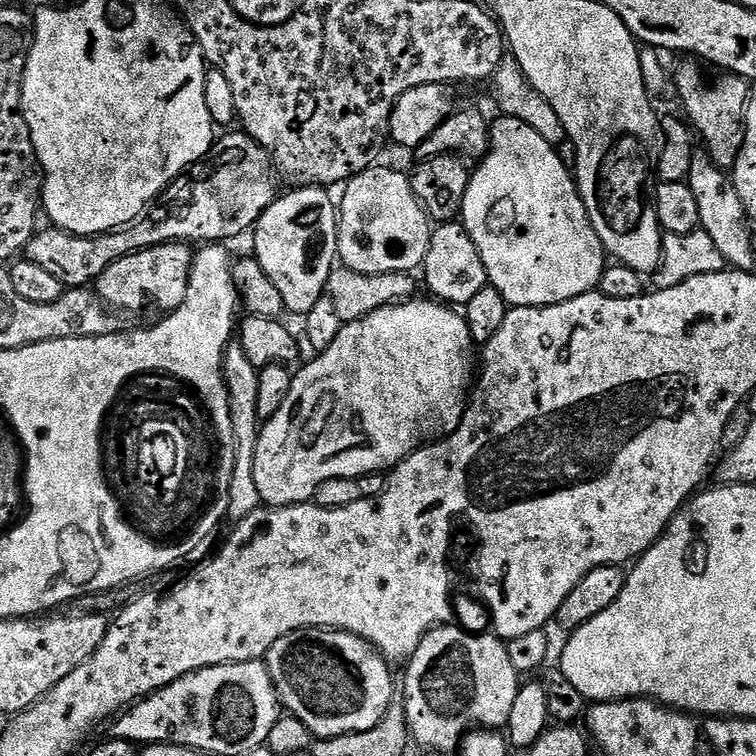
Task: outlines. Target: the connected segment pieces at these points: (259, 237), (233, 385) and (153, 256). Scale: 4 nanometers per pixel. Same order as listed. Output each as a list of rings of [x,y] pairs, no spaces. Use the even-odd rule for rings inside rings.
[[[300,186],[277,195],[255,226],[256,252],[254,259],[266,270],[289,313],[303,318],[326,294],[328,279],[338,264],[336,233],[338,204],[331,191],[320,186]]]
[[[238,340],[228,343],[224,353],[224,365],[221,368],[228,390],[228,405],[231,410],[233,441],[236,446],[235,466],[231,472],[230,490],[228,491],[227,514],[225,521],[235,526],[242,523],[261,505],[258,488],[254,484],[254,450],[257,448],[260,421],[257,416],[259,369],[246,358],[245,351]]]
[[[163,244],[126,258],[118,258],[114,266],[106,266],[96,280],[94,291],[109,309],[117,313],[140,312],[144,304],[161,308],[161,313],[177,312],[186,302],[186,290],[190,282],[193,249],[188,244]]]

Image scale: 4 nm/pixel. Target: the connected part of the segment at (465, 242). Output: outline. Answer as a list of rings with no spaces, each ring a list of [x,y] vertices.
[[[444,222],[433,227],[430,246],[426,250],[426,258],[422,265],[422,284],[429,288],[435,299],[449,306],[463,306],[478,294],[478,290],[489,287],[486,266],[482,262],[482,254],[478,254],[478,246],[470,238],[463,223]]]

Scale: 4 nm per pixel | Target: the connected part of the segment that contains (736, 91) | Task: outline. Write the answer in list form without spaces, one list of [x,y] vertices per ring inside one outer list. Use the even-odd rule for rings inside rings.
[[[692,58],[685,60],[688,60],[685,64],[677,66],[676,78],[674,74],[674,88],[680,91],[680,100],[684,103],[683,115],[694,129],[695,135],[703,143],[704,140],[708,143],[706,155],[711,158],[712,163],[731,170],[736,167],[736,159],[744,141],[744,111],[748,105],[749,81],[740,76],[720,74],[717,80],[707,84],[704,72],[699,68],[701,65]]]

